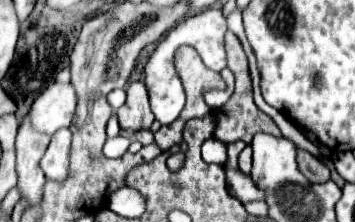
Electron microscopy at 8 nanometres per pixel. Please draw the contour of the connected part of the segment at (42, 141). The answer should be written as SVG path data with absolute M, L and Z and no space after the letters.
M26 115L16 137L16 157L18 157L18 187L22 191L22 197L26 197L28 205L34 205L42 197L42 187L46 183L46 177L40 169L40 159L50 143L50 137L46 133L40 133L32 129L30 117Z

